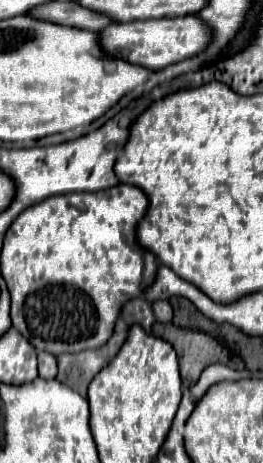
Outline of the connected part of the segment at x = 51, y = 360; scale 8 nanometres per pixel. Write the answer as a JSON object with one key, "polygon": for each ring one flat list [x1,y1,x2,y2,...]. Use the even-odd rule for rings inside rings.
{"polygon":[[39,352,39,376,41,378,55,378,57,376,57,358,53,354]]}

